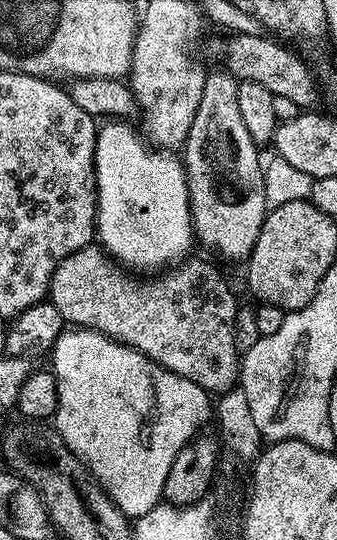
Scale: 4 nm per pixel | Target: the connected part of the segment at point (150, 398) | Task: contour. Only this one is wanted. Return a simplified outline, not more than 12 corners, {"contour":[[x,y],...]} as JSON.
{"contour":[[98,330],[51,351],[55,429],[135,520],[210,395]]}

